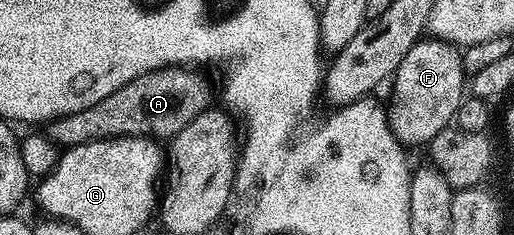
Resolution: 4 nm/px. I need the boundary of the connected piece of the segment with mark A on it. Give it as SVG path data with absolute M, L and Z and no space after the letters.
M169 67L142 75L126 83L126 87L118 87L114 95L106 95L106 99L94 103L94 107L86 107L86 111L74 111L47 122L46 136L61 150L115 137L176 137L186 123L210 105L207 85L192 73L195 72L186 67Z

